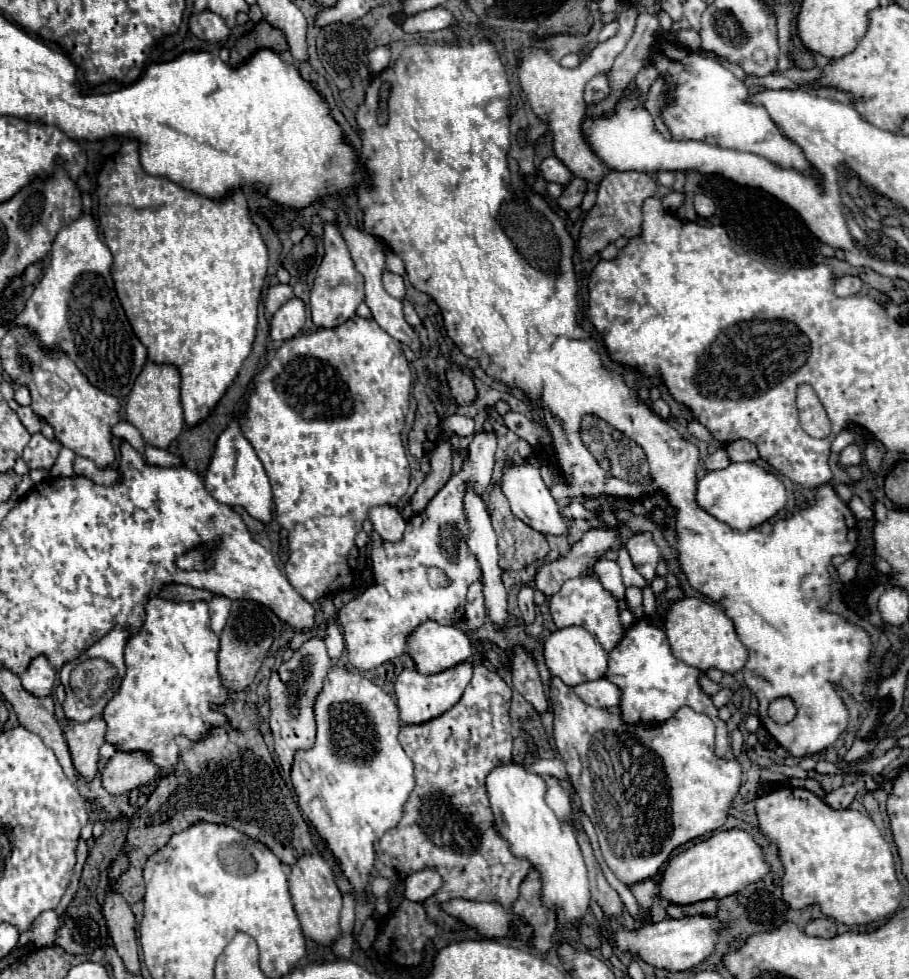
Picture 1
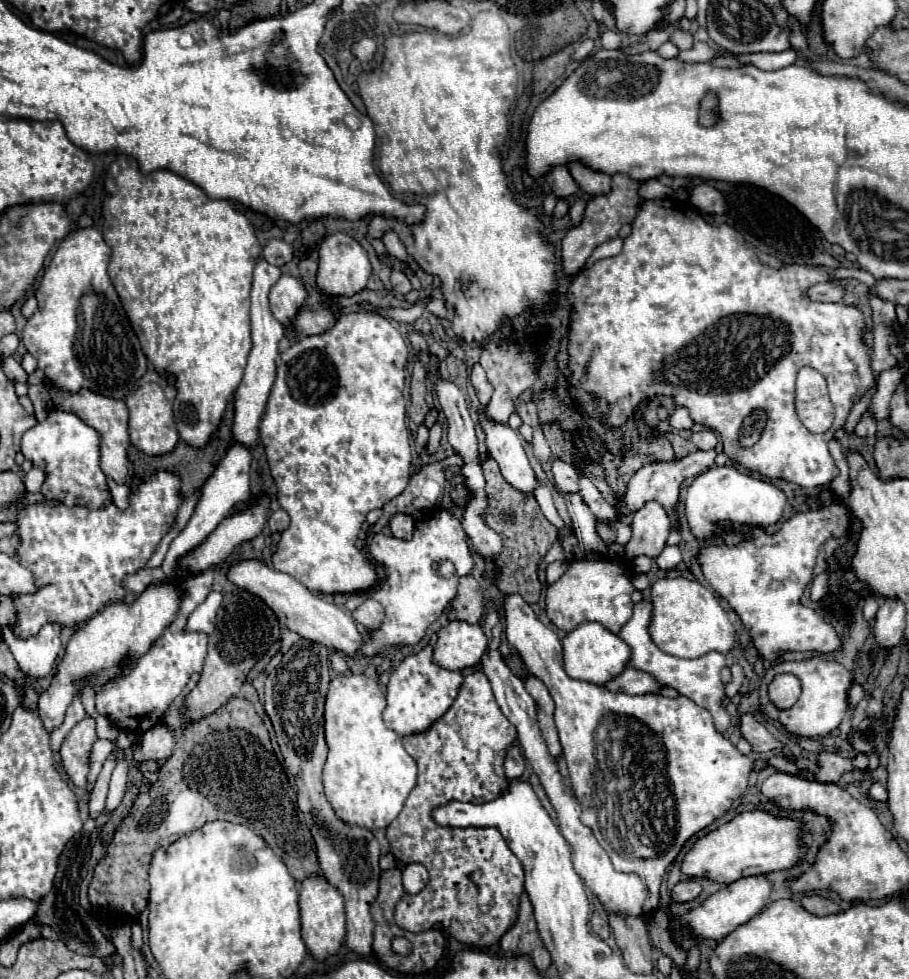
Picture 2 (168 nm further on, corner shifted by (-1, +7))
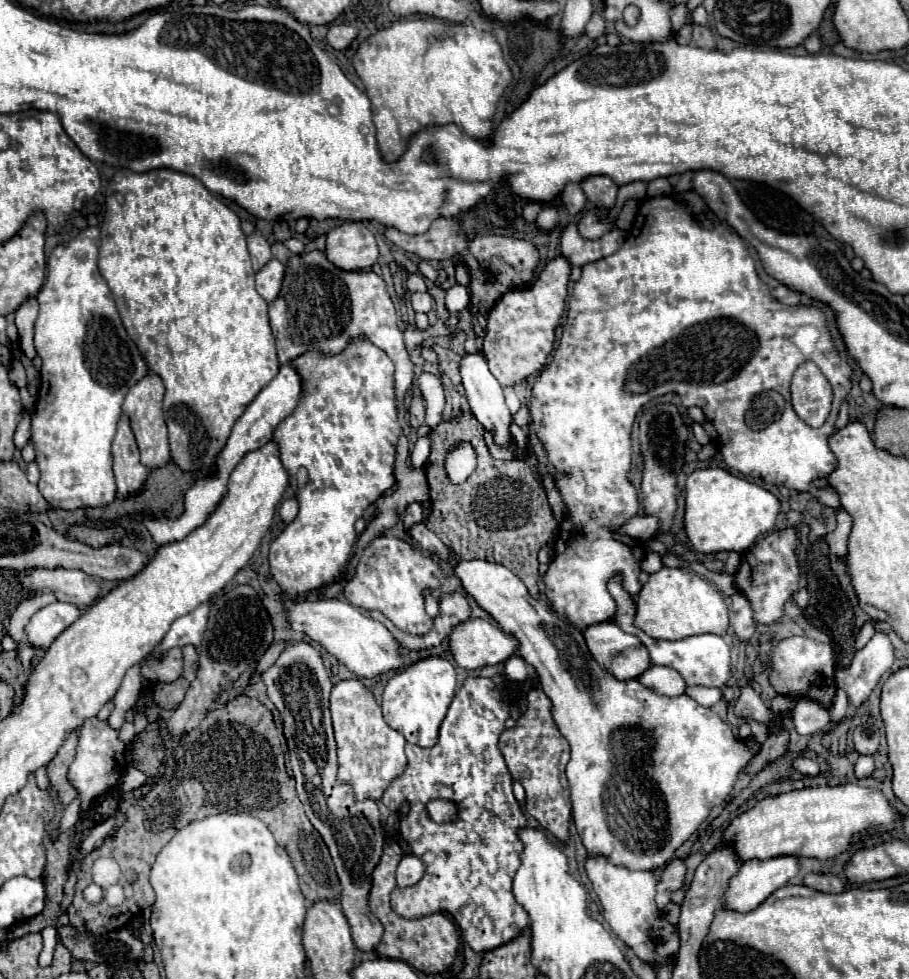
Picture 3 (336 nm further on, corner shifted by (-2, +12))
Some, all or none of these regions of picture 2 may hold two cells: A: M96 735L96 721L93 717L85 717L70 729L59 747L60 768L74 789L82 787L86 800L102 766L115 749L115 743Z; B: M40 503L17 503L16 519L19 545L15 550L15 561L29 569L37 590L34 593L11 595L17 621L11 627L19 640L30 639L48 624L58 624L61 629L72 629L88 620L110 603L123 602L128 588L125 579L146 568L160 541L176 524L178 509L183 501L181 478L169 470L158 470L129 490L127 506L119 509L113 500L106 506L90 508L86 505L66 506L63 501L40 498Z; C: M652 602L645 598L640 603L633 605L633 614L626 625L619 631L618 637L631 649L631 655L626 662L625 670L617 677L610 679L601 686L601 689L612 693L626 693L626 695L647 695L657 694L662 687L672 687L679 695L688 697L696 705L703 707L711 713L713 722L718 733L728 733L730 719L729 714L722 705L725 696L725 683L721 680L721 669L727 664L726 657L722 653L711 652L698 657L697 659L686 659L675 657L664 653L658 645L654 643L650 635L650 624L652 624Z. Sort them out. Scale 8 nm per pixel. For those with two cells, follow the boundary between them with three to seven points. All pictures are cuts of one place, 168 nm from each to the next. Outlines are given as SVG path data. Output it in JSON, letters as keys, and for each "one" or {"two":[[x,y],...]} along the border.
{"A":{"two":[[98,737],[93,743],[89,754],[89,770],[86,776],[85,789]]},"B":"one","C":{"two":[[625,668],[632,666],[647,672],[663,686]]}}

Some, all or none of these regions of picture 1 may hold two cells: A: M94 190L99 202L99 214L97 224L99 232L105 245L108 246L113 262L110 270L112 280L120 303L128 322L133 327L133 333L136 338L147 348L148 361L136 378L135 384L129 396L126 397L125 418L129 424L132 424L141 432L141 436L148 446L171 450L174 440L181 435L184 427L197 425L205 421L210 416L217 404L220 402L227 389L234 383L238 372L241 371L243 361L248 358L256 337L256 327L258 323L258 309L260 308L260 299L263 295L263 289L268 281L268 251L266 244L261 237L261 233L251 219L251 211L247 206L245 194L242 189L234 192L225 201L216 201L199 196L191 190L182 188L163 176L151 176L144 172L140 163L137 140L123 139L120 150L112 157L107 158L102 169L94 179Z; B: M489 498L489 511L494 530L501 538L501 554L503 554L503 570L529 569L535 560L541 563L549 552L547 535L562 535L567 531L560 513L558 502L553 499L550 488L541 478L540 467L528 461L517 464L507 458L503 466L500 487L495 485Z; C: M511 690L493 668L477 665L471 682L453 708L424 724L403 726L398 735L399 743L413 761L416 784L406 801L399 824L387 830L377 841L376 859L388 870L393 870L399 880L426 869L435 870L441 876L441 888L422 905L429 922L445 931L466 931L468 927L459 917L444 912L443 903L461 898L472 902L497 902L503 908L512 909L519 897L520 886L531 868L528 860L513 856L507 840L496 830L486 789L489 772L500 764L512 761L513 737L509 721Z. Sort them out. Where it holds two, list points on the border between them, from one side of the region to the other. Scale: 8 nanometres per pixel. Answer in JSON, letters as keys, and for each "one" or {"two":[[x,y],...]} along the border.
{"A":{"two":[[148,361],[171,364],[178,372],[179,399],[185,425]]},"B":{"two":[[501,487],[502,493],[512,512],[544,535]]},"C":"one"}

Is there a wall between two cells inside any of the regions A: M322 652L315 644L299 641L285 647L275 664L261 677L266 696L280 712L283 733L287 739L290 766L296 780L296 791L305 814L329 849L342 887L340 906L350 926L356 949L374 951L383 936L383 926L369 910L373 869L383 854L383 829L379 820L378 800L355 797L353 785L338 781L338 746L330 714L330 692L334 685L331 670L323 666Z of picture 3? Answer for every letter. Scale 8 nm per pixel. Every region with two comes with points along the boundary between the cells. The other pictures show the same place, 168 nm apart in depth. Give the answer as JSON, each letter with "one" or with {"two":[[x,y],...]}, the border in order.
{"A":"one"}

